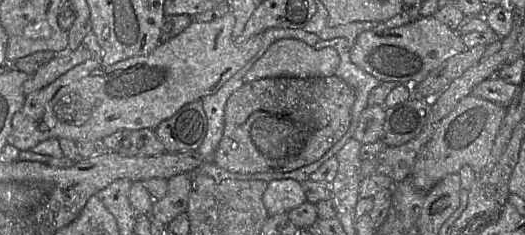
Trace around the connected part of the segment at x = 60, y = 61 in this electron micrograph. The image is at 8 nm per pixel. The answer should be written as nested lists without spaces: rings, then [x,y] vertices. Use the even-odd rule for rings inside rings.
[[[82,46],[76,50],[67,50],[56,56],[47,64],[41,66],[23,84],[23,92],[27,96],[30,93],[42,89],[60,76],[91,58],[90,51]]]

